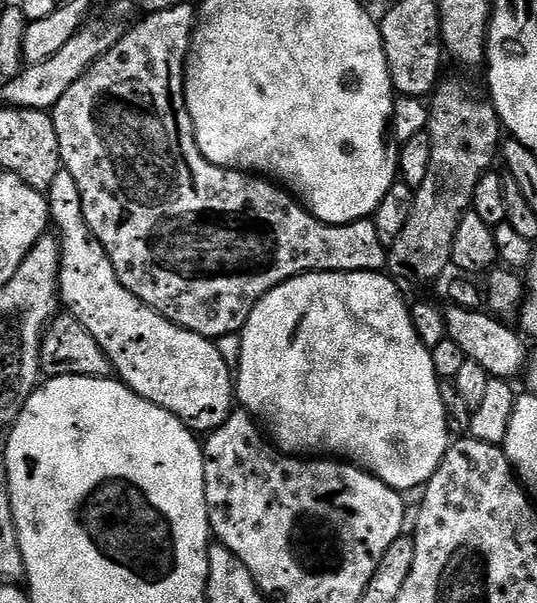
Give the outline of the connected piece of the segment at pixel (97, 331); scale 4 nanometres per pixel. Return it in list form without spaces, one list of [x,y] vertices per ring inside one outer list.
[[[62,168],[59,176],[55,176],[55,181],[51,183],[47,197],[49,200],[49,216],[55,230],[57,226],[58,232],[56,231],[56,233],[59,235],[59,241],[61,243],[61,281],[59,283],[59,289],[61,291],[61,301],[64,309],[68,313],[73,314],[75,320],[79,320],[79,324],[83,324],[83,328],[87,328],[87,332],[91,332],[91,336],[95,336],[95,340],[99,340],[99,348],[103,348],[103,352],[107,352],[107,360],[111,360],[113,374],[120,381],[124,382],[132,393],[143,396],[143,400],[147,400],[151,404],[155,404],[159,408],[171,412],[176,418],[180,418],[183,425],[188,426],[190,430],[196,432],[198,435],[205,436],[214,430],[218,430],[235,410],[235,374],[234,371],[227,368],[227,364],[223,364],[223,356],[219,356],[219,348],[217,347],[216,341],[199,336],[195,332],[185,330],[181,326],[176,326],[171,320],[167,320],[162,314],[155,312],[147,304],[143,304],[143,300],[139,300],[131,292],[127,292],[127,288],[123,288],[119,276],[115,276],[115,268],[103,248],[103,244],[99,244],[99,240],[91,232],[91,228],[87,228],[87,220],[83,216],[83,204],[79,196],[79,187],[75,184],[71,172],[67,172]]]

